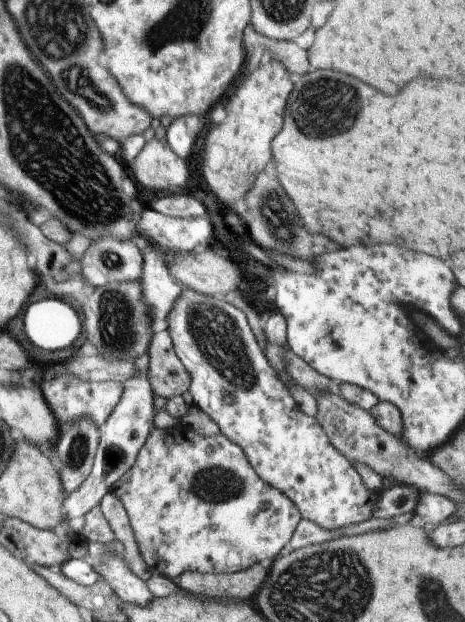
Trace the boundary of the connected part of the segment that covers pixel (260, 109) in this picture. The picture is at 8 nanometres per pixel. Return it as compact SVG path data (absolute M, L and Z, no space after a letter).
M267 57L248 74L246 80L230 94L226 104L226 122L210 130L206 138L202 174L210 191L226 207L246 198L256 176L270 162L271 142L282 128L284 104L293 81L282 62Z

